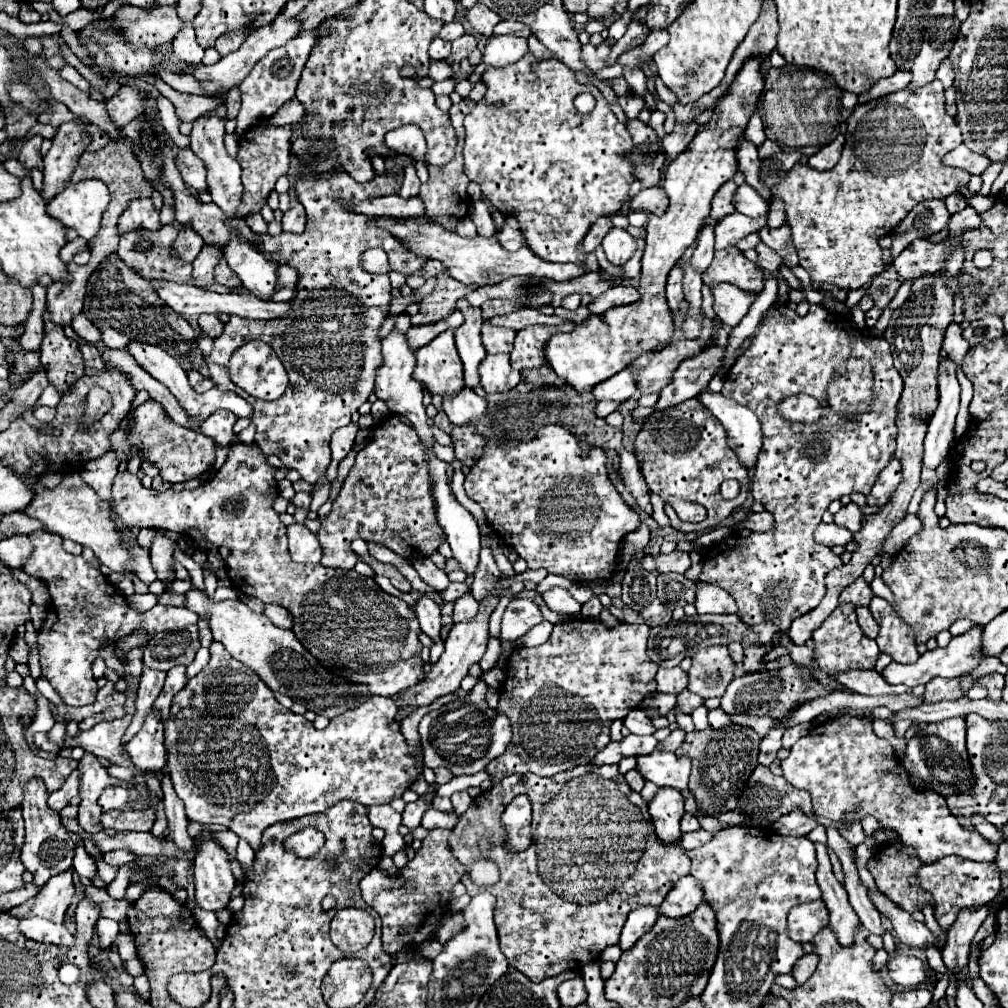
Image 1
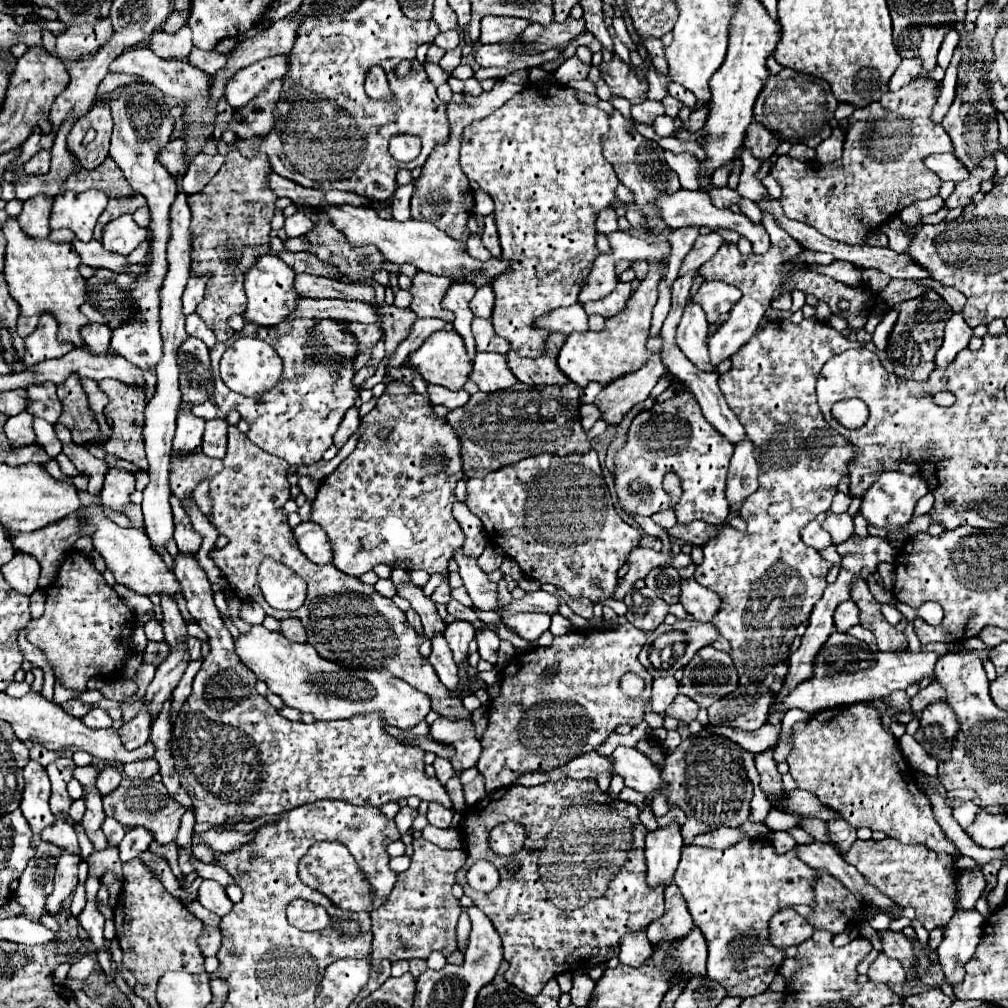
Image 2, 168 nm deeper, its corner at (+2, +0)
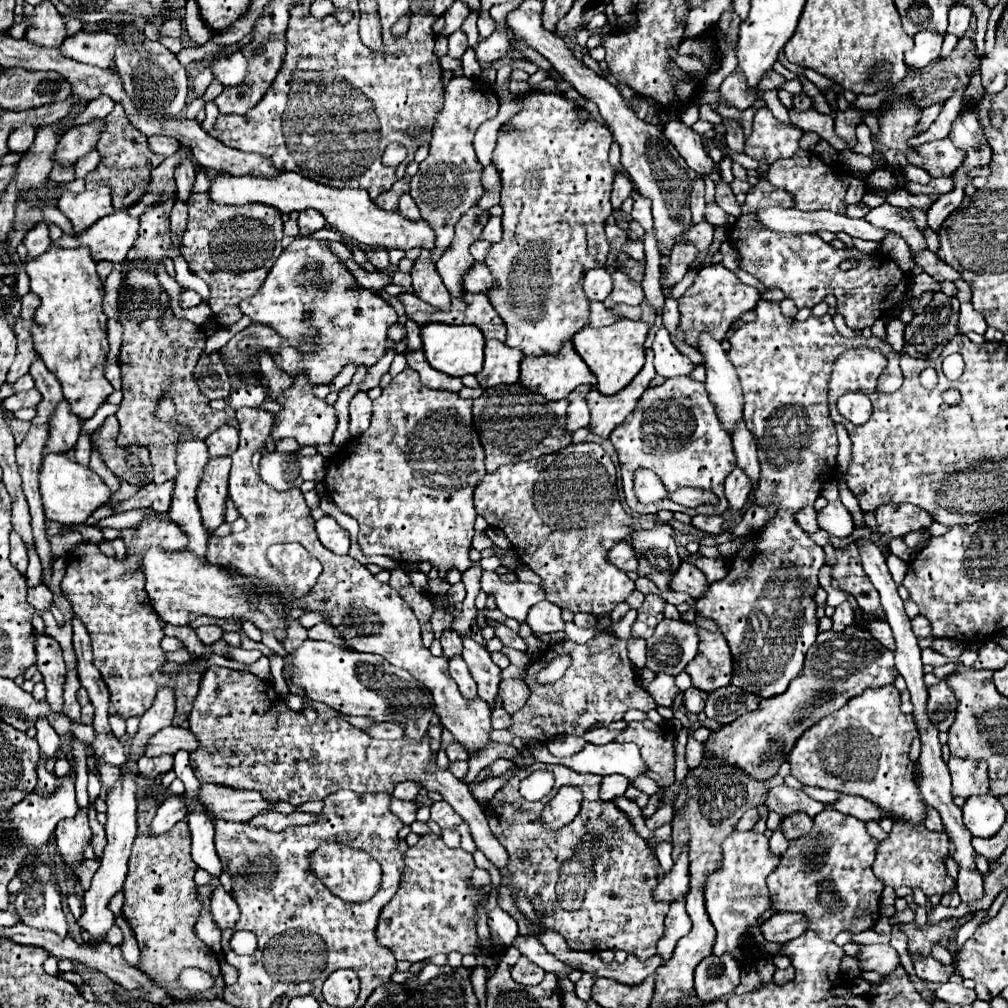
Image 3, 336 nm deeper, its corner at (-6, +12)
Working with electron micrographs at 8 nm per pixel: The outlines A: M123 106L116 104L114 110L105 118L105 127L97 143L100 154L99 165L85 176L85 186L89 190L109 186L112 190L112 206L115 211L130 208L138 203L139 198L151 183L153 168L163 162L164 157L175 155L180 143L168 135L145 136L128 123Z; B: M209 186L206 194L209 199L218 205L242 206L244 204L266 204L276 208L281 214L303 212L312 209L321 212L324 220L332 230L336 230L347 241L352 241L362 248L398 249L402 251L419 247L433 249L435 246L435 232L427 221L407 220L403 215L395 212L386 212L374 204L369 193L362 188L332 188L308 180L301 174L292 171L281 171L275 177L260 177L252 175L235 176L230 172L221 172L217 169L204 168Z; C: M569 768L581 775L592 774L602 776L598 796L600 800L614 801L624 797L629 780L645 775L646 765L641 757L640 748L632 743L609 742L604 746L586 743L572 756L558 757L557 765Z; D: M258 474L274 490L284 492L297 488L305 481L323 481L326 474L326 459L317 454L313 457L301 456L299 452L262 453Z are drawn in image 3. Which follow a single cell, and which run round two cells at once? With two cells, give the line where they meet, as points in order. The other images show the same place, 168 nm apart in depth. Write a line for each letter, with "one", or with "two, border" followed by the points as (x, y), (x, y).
A: two, border (148, 137), (146, 139), (147, 146), (155, 153), (164, 156)
B: one
C: two, border (602, 777), (607, 774), (616, 773), (628, 780)
D: one

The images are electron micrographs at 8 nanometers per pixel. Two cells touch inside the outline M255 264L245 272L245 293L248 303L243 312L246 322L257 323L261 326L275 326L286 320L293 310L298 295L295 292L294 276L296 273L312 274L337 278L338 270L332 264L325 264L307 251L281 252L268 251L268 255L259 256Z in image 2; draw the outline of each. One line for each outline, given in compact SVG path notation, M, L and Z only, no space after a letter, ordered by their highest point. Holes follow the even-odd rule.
M283 250L281 252L268 251L268 255L280 257L293 273L307 273L315 276L324 276L329 278L337 278L338 270L332 264L325 264L316 258L313 254L307 251L288 252Z
M259 256L255 264L245 272L245 293L248 303L243 312L246 322L257 323L261 326L275 326L286 320L293 310L298 295L295 292L293 270L278 256Z

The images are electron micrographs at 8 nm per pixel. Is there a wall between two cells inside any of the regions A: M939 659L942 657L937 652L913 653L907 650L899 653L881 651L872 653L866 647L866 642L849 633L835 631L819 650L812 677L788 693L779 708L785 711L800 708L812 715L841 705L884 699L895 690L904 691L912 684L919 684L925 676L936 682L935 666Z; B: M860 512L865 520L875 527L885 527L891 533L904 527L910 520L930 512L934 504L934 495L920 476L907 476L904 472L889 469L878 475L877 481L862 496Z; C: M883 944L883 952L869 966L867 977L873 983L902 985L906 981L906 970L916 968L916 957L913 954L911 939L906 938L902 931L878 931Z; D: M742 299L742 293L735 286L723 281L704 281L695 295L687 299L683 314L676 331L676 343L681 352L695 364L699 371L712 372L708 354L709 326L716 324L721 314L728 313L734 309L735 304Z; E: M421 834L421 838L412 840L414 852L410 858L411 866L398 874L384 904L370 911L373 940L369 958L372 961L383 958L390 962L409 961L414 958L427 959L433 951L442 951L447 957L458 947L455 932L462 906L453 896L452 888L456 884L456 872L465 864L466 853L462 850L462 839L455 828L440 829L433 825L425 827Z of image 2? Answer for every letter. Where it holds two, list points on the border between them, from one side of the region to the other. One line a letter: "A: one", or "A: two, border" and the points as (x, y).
A: one
B: two, border (929, 492), (925, 493), (915, 503), (911, 514), (912, 519)
C: two, border (882, 953), (895, 958), (906, 969)
D: two, border (689, 299), (700, 306), (709, 325)
E: two, border (421, 837), (445, 848), (461, 849)

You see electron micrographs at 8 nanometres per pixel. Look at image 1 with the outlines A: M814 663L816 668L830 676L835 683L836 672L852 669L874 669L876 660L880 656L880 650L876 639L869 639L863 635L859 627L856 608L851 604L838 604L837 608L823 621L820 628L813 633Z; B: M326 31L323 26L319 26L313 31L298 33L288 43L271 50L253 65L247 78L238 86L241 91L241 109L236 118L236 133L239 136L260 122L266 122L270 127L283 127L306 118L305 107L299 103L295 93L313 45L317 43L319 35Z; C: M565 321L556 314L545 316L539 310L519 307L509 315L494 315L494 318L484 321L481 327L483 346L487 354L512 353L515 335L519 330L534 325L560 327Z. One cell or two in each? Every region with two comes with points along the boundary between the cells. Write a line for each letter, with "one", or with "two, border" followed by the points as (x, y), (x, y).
A: one
B: two, border (294, 97), (287, 99), (264, 121)
C: two, border (485, 321), (492, 325), (509, 327), (515, 333)

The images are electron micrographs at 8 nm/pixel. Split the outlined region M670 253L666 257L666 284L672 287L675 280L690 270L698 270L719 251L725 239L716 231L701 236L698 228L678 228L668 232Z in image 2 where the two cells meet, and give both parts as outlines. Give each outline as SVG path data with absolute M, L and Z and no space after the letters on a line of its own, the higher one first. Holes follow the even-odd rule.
M678 228L668 232L668 242L670 244L670 253L666 257L666 284L672 287L678 278L679 271L687 253L693 249L695 241L699 238L698 228Z
M716 231L709 232L705 236L699 235L693 249L687 253L682 263L678 277L690 270L698 270L702 264L715 256L724 242L725 239Z

